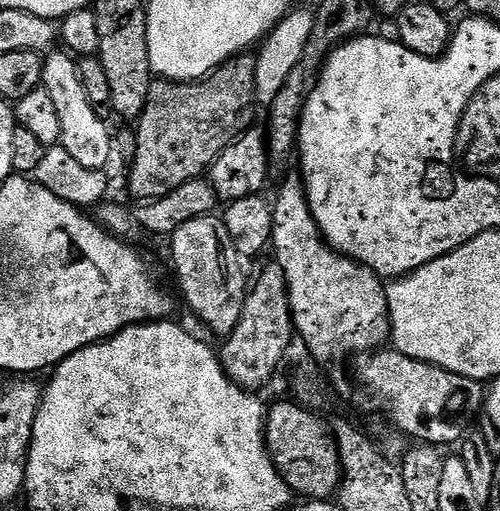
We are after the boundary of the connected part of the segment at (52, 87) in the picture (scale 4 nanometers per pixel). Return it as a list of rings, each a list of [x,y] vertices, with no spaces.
[[[50,52],[42,64],[42,86],[52,96],[56,113],[60,116],[60,145],[86,168],[102,170],[105,162],[112,158],[112,130],[98,119],[99,111],[91,106],[88,96],[84,96],[84,84],[78,79],[78,63],[69,53]]]

